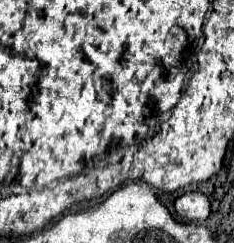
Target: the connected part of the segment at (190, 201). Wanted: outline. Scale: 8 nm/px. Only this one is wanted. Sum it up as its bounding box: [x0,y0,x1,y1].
[175,193,211,221]

